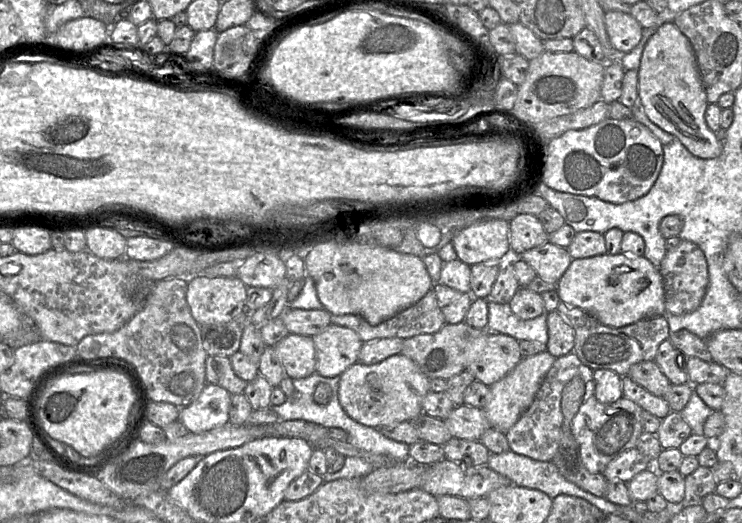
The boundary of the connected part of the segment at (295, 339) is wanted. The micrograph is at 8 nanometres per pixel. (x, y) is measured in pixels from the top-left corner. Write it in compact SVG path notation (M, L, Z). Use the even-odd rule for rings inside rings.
M289 334L274 347L285 375L289 378L305 378L316 372L313 337Z

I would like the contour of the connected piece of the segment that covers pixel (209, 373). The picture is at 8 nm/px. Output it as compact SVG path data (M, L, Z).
M208 356L206 360L206 380L226 389L231 395L243 393L248 382L238 377L229 357Z

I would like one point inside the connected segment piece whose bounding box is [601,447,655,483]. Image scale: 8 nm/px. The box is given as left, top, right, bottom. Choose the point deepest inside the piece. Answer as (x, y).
(627, 465)

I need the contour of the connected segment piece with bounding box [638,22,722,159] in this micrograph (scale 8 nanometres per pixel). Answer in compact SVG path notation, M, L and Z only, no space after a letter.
M673 22L661 25L644 47L638 70L638 95L639 103L648 118L665 132L675 136L692 155L701 159L711 159L721 154L721 137L711 131L705 121L705 111L709 103L692 45Z

